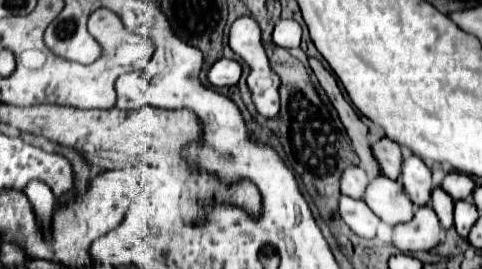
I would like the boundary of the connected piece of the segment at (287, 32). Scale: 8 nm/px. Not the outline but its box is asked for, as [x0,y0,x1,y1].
[273,20,301,48]

